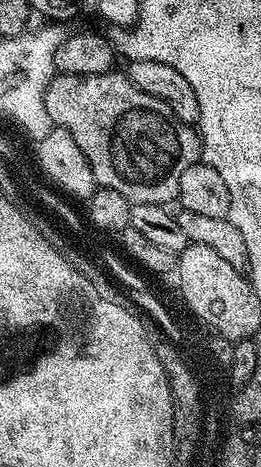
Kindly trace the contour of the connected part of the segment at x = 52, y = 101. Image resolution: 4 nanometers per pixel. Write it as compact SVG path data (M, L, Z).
M109 70L90 76L57 74L52 77L46 90L46 114L57 128L65 128L74 137L74 142L86 154L90 170L94 170L97 185L110 190L118 190L129 204L171 205L178 197L178 182L190 166L201 163L202 137L195 127L182 122L154 94L146 94L129 82L123 71Z

